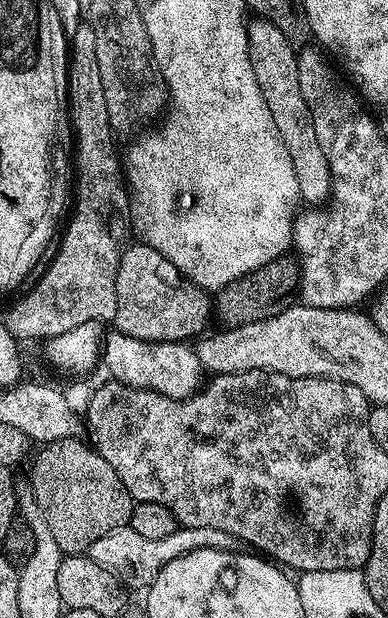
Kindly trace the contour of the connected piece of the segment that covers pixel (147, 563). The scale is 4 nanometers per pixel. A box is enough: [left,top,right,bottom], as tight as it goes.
[86,525,233,589]

